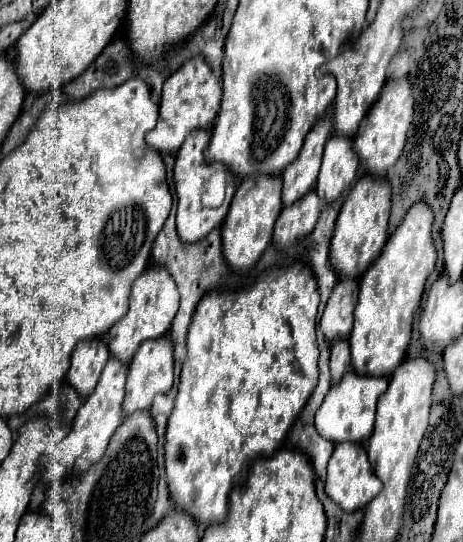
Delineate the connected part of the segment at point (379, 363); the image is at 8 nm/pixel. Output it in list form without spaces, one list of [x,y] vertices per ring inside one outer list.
[[[427,203],[411,207],[403,223],[389,237],[383,255],[359,279],[359,301],[355,307],[355,325],[349,337],[351,363],[359,375],[393,375],[405,359],[411,339],[413,313],[421,301],[425,281],[435,267],[435,245],[431,239],[433,211]]]

